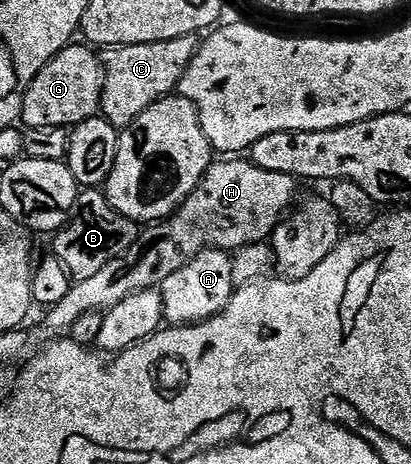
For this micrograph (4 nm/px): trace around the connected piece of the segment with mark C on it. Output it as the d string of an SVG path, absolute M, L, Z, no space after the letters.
M196 36L176 37L159 43L139 43L138 45L118 45L109 47L100 54L101 68L105 70L103 91L101 92L101 112L118 131L135 123L147 107L170 96L181 82L183 71L197 53L199 41Z

